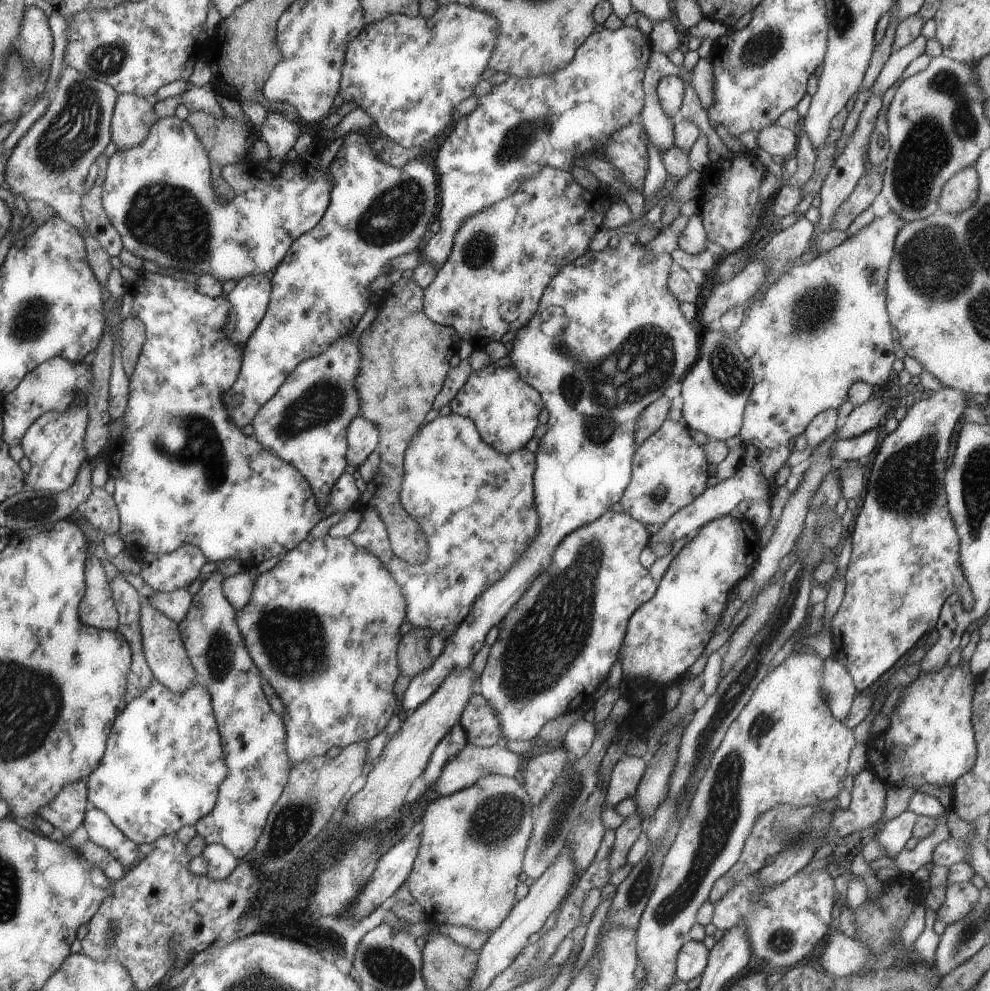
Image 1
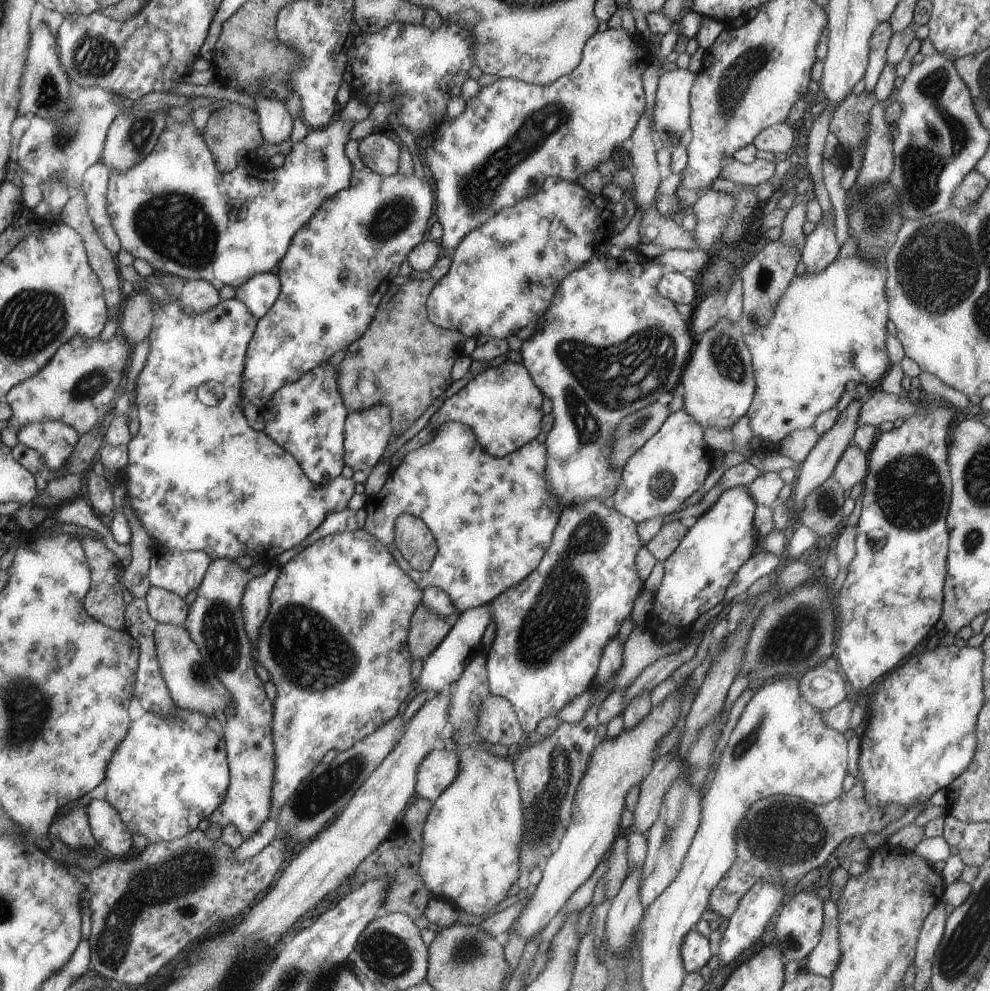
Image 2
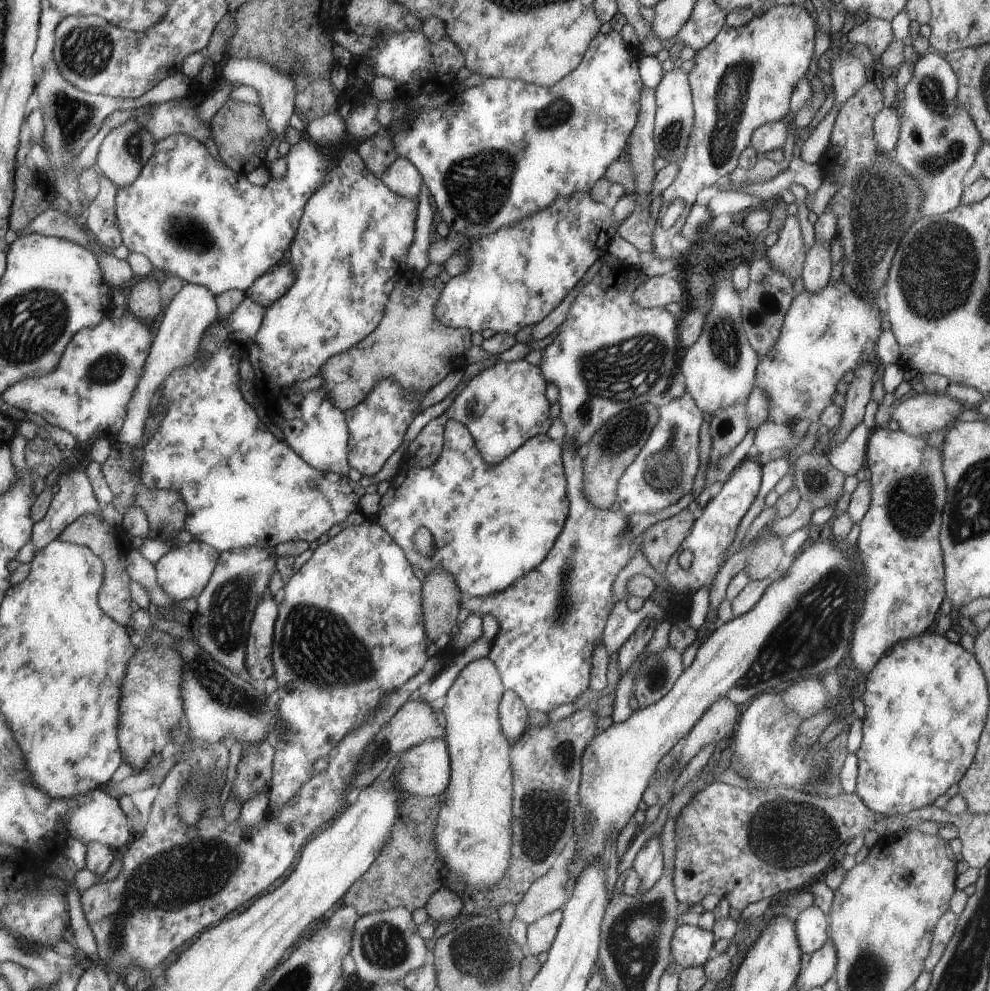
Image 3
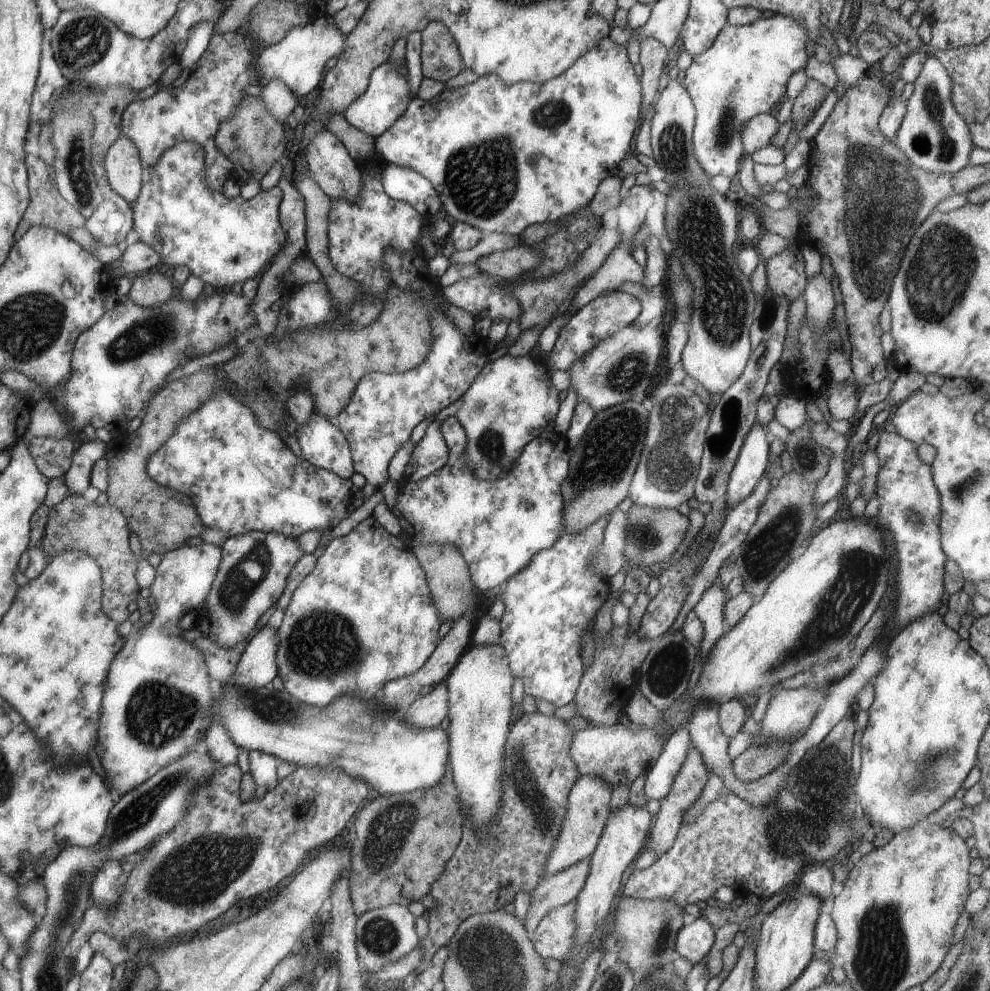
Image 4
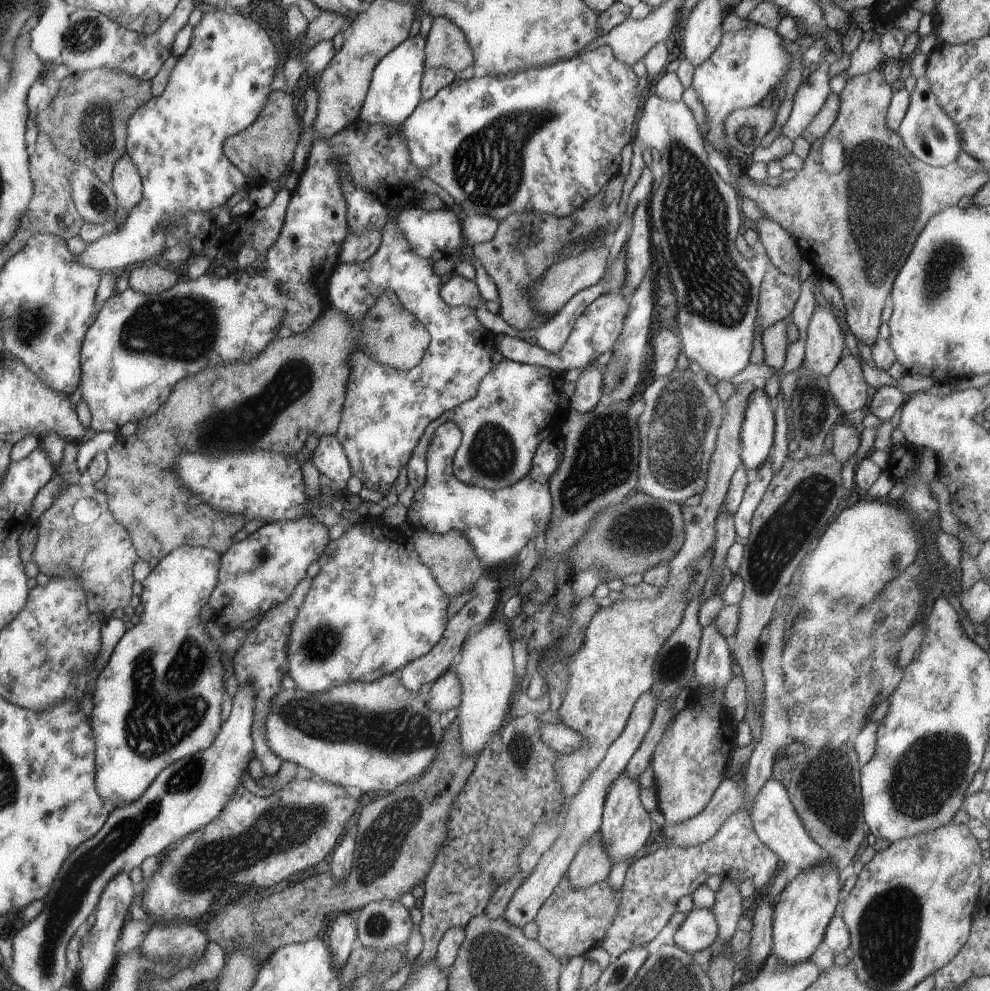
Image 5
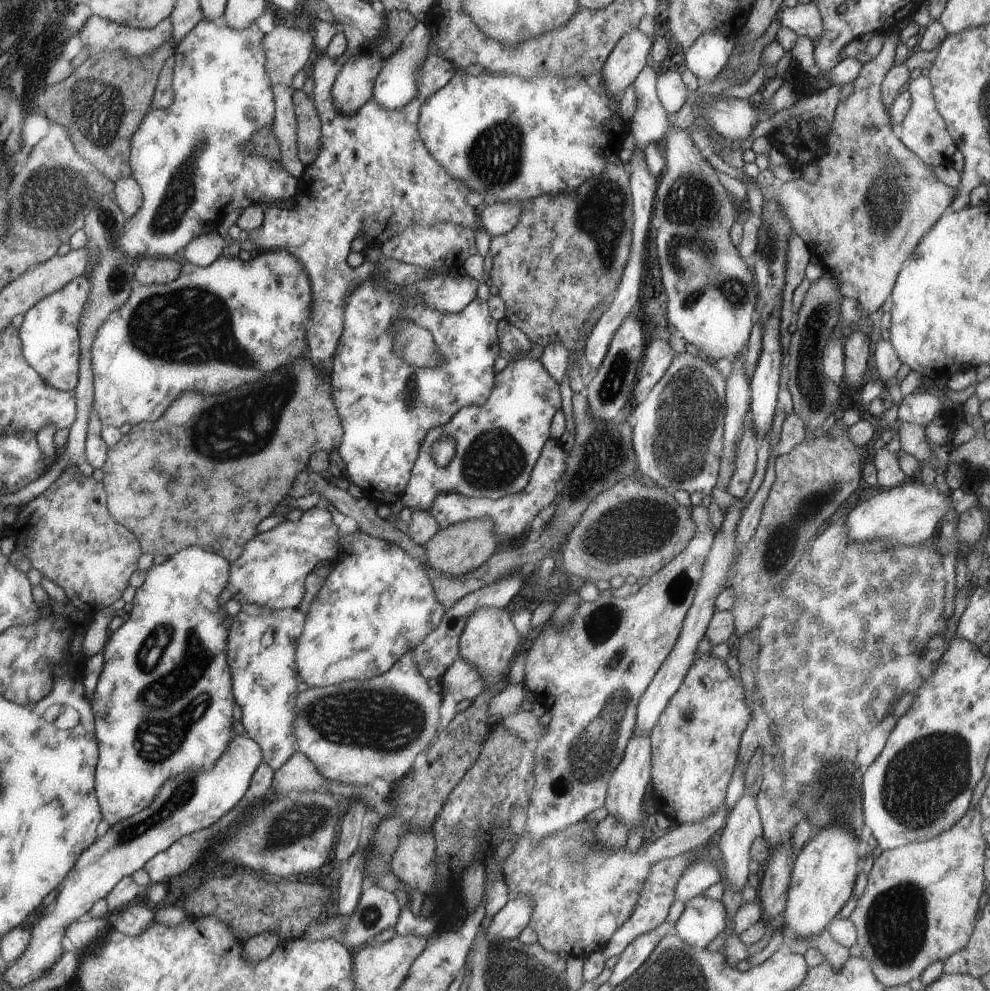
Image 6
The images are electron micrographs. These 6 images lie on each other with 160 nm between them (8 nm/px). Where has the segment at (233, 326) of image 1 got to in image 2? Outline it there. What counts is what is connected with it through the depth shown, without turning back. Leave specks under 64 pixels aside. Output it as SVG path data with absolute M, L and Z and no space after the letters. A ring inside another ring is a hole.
M262 273L235 289L236 299L244 301L259 319L277 302L281 294L281 280L276 273Z

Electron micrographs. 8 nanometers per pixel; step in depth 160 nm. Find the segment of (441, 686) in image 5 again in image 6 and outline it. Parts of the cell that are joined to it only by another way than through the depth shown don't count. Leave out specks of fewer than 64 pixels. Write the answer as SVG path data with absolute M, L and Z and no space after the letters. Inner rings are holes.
M461 657L441 677L440 687L442 691L448 690L456 702L474 700L483 692L478 668Z

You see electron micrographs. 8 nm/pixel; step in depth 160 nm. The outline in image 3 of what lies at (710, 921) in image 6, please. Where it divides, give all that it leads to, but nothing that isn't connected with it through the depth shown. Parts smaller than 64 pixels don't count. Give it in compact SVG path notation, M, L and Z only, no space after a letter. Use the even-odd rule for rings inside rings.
M682 923L673 932L671 958L682 969L702 966L714 954L715 941L712 931Z

